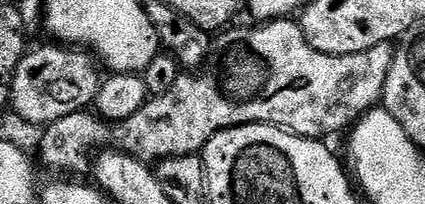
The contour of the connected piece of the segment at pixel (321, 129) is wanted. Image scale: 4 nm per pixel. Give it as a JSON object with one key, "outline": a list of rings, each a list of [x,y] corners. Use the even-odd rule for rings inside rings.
{"outline":[[[281,20],[279,22],[265,22],[263,24],[253,25],[253,30],[236,30],[237,28],[228,28],[223,32],[215,35],[210,61],[206,68],[201,69],[199,73],[184,72],[181,73],[179,80],[174,84],[174,88],[168,94],[157,94],[149,97],[142,108],[138,108],[138,112],[134,112],[134,116],[130,116],[121,122],[106,122],[99,114],[95,112],[81,112],[71,114],[70,116],[62,116],[62,120],[54,120],[49,126],[43,127],[40,138],[40,158],[52,170],[61,170],[64,176],[84,176],[90,170],[90,159],[94,152],[99,152],[105,148],[121,150],[124,154],[133,154],[135,158],[139,158],[141,162],[155,164],[163,162],[166,158],[181,158],[187,154],[199,155],[204,149],[204,145],[209,142],[218,132],[229,130],[235,126],[249,126],[252,122],[265,122],[268,126],[279,126],[285,130],[289,130],[292,134],[297,134],[303,138],[314,138],[317,140],[327,139],[327,134],[336,134],[339,130],[347,131],[349,127],[360,121],[369,110],[375,110],[381,105],[384,97],[384,85],[386,84],[386,76],[390,74],[390,64],[392,63],[392,55],[394,53],[393,43],[383,42],[374,48],[370,48],[366,52],[354,52],[353,54],[323,54],[318,52],[309,42],[304,39],[304,34],[300,30],[299,21]]]}

